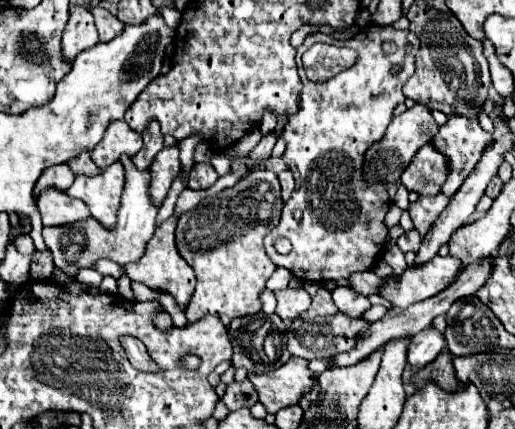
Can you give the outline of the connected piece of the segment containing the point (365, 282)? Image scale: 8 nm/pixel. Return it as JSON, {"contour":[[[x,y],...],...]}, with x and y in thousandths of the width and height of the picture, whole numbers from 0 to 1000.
{"contour":[[[718,627],[718,632],[703,632],[703,636],[687,636],[676,646],[676,660],[687,678],[703,683],[703,688],[718,688],[730,683],[730,669],[738,664],[738,646]]]}

